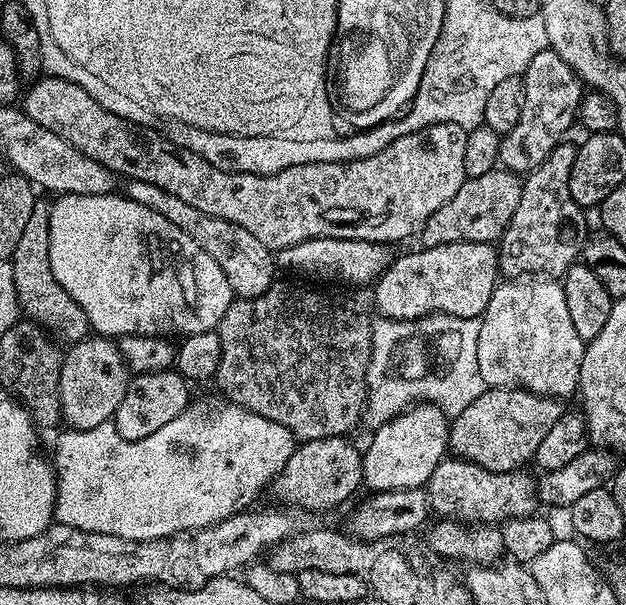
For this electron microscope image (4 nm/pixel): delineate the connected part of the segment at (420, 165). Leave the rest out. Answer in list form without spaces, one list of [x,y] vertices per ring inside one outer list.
[[[41,77],[29,87],[32,88],[29,91],[27,88],[22,95],[22,110],[25,115],[38,121],[42,129],[58,133],[58,137],[70,141],[74,149],[98,161],[117,177],[150,181],[150,185],[158,185],[158,189],[174,193],[174,197],[186,201],[186,205],[194,205],[194,209],[210,217],[222,217],[234,225],[242,225],[246,233],[254,233],[254,237],[258,237],[258,241],[262,241],[262,245],[273,252],[322,237],[361,239],[393,245],[399,239],[419,236],[426,221],[430,221],[430,217],[434,217],[434,213],[438,213],[438,209],[442,209],[442,205],[446,205],[454,193],[458,193],[466,178],[464,170],[468,132],[462,125],[453,123],[435,123],[418,133],[398,137],[394,145],[386,145],[382,153],[374,153],[374,157],[366,157],[362,161],[298,164],[277,175],[226,173],[222,169],[214,169],[210,161],[202,161],[198,153],[190,153],[190,149],[178,149],[178,145],[171,143],[163,134],[155,135],[151,126],[131,123],[129,119],[110,113],[98,105],[98,101],[94,101],[86,89],[70,81]]]

